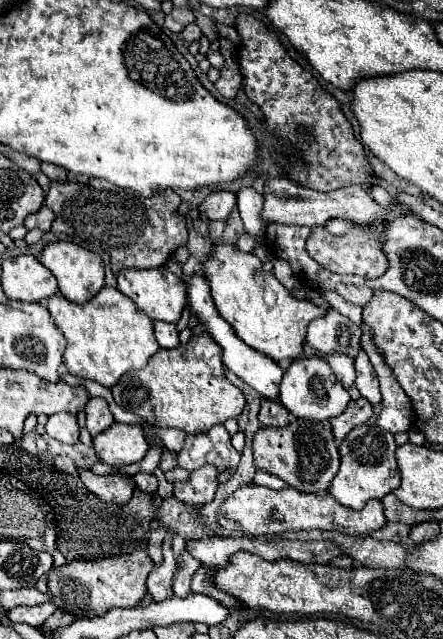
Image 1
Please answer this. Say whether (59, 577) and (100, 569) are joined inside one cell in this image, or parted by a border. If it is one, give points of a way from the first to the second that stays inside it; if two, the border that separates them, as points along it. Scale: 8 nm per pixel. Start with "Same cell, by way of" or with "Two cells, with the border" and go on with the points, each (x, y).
Same cell, by way of (79, 573)

